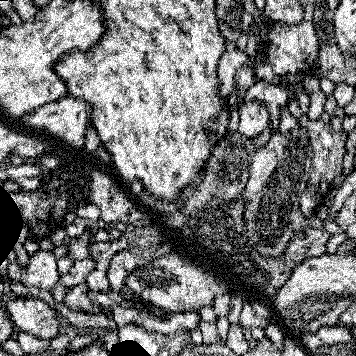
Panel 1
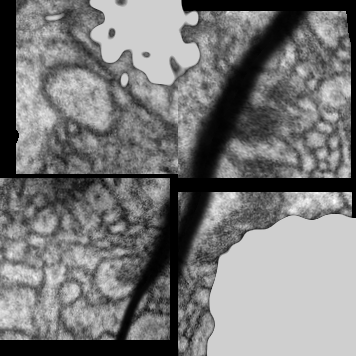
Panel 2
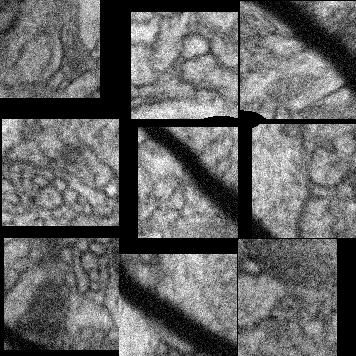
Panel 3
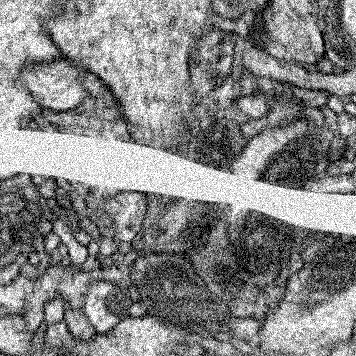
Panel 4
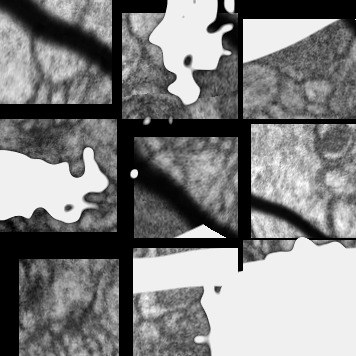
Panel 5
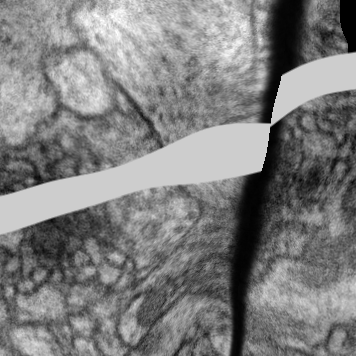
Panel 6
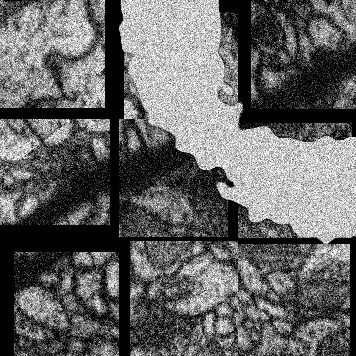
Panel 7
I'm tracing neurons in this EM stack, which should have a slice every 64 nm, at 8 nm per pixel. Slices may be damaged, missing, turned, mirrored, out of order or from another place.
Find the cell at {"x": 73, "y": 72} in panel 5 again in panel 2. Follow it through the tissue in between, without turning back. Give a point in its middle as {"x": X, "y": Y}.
{"x": 78, "y": 94}

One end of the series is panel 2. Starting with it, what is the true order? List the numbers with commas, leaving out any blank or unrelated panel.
2, 3, 4, 6, 1, 7, 5

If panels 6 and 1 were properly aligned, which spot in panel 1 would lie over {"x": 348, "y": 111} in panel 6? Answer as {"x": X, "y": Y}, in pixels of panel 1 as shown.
{"x": 352, "y": 105}

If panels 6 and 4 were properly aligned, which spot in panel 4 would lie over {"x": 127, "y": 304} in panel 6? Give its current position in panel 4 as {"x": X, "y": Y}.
{"x": 95, "y": 286}

